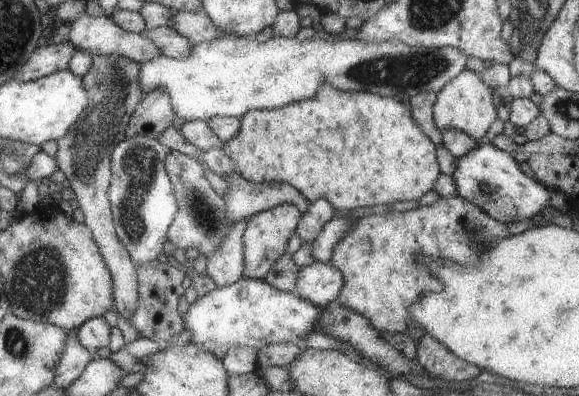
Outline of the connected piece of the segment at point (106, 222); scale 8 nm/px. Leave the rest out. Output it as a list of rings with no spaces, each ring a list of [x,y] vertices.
[[[97,56],[93,70],[84,78],[88,90],[89,107],[81,114],[81,119],[65,138],[59,140],[59,152],[56,160],[60,169],[72,184],[83,210],[87,214],[87,224],[97,232],[97,242],[101,246],[105,260],[113,274],[115,305],[117,312],[127,321],[137,310],[138,278],[136,267],[127,248],[119,240],[113,223],[113,204],[110,199],[112,191],[112,159],[115,146],[125,140],[127,120],[131,118],[141,101],[141,86],[137,82],[139,63],[117,56]]]

